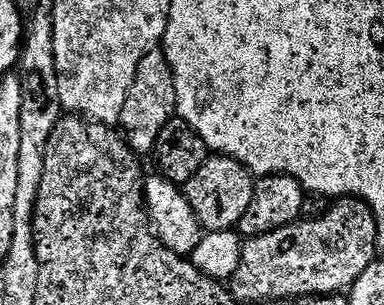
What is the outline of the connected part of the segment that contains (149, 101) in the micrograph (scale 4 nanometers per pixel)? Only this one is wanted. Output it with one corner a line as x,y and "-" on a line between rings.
162,49
151,50
143,57
137,68
135,83
125,100
125,108
119,117
121,127
123,126
124,132
127,133
128,142
126,143
130,149
140,155
150,155
161,136
161,128
165,128
165,124
176,117
178,105
177,84
171,61

